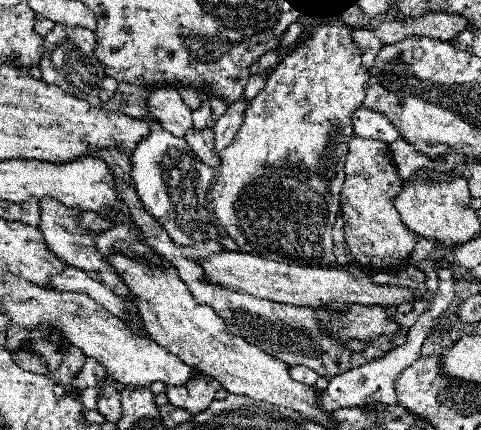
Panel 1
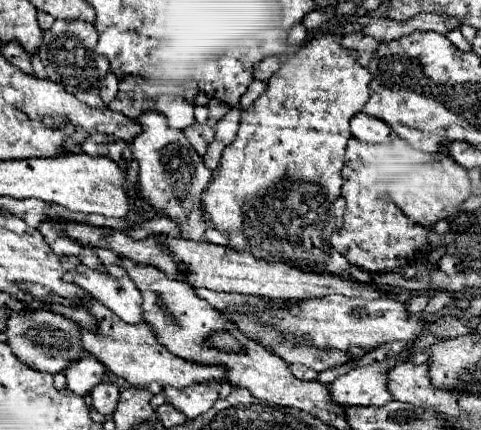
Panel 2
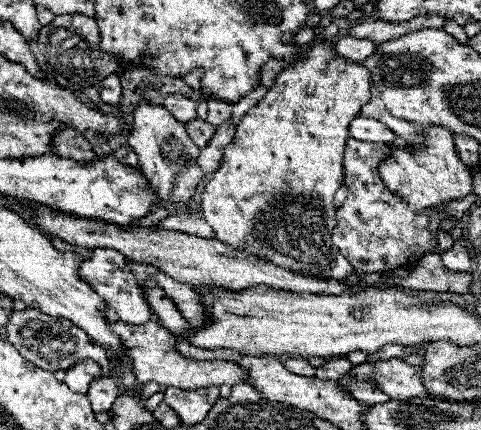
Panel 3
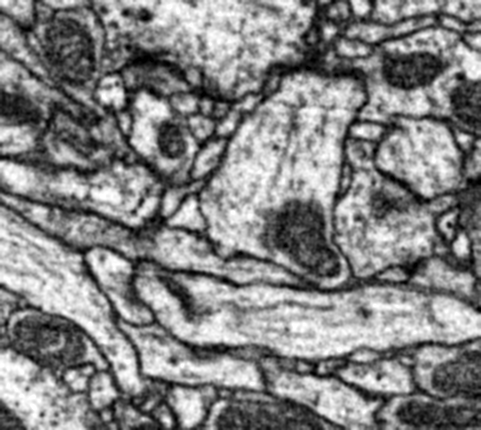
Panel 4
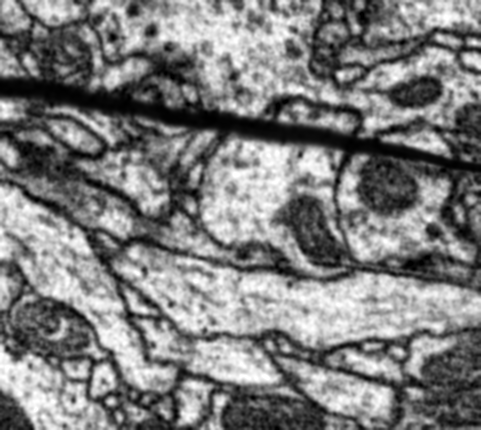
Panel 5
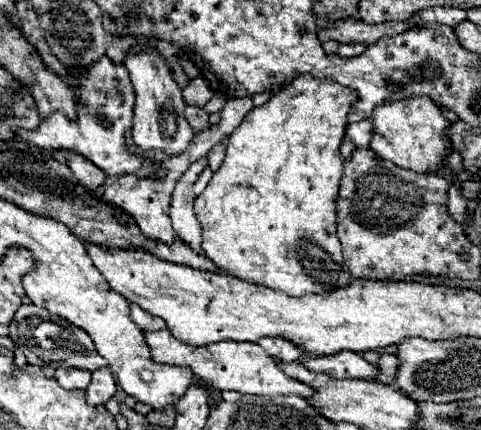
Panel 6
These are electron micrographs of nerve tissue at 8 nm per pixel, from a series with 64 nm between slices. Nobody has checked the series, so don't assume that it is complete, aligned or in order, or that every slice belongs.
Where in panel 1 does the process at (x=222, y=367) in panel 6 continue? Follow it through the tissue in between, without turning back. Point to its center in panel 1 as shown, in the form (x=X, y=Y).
(x=132, y=357)

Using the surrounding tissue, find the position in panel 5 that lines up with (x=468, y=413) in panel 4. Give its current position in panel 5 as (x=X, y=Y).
(x=469, y=405)

